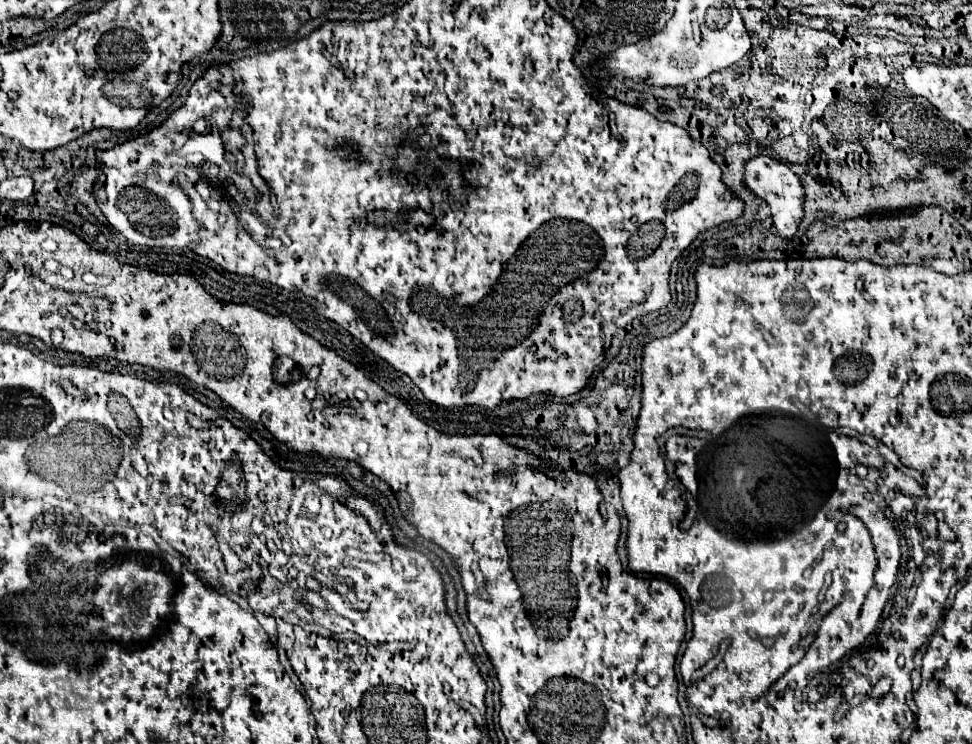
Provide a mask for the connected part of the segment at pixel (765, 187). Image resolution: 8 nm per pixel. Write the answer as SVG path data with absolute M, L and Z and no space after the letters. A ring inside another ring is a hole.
M756 156L746 162L746 176L744 176L746 186L760 196L770 212L774 226L782 238L792 238L798 230L798 222L802 220L802 204L804 204L804 190L800 184L800 178L780 160L774 160L770 156Z

